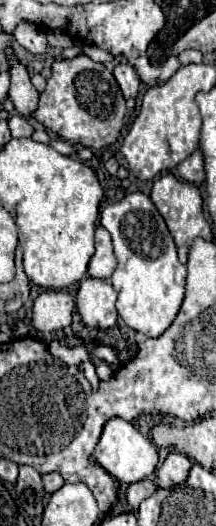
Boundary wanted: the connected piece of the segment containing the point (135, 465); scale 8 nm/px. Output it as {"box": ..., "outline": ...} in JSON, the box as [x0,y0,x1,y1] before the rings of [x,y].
{"box":[93,418,157,484],"outline":[[[111,418],[105,424],[101,440],[99,440],[93,456],[113,478],[117,478],[119,482],[127,482],[127,484],[145,480],[147,476],[151,476],[155,472],[155,466],[157,466],[155,444],[149,438],[145,438],[131,422],[127,422],[123,418]]]}

